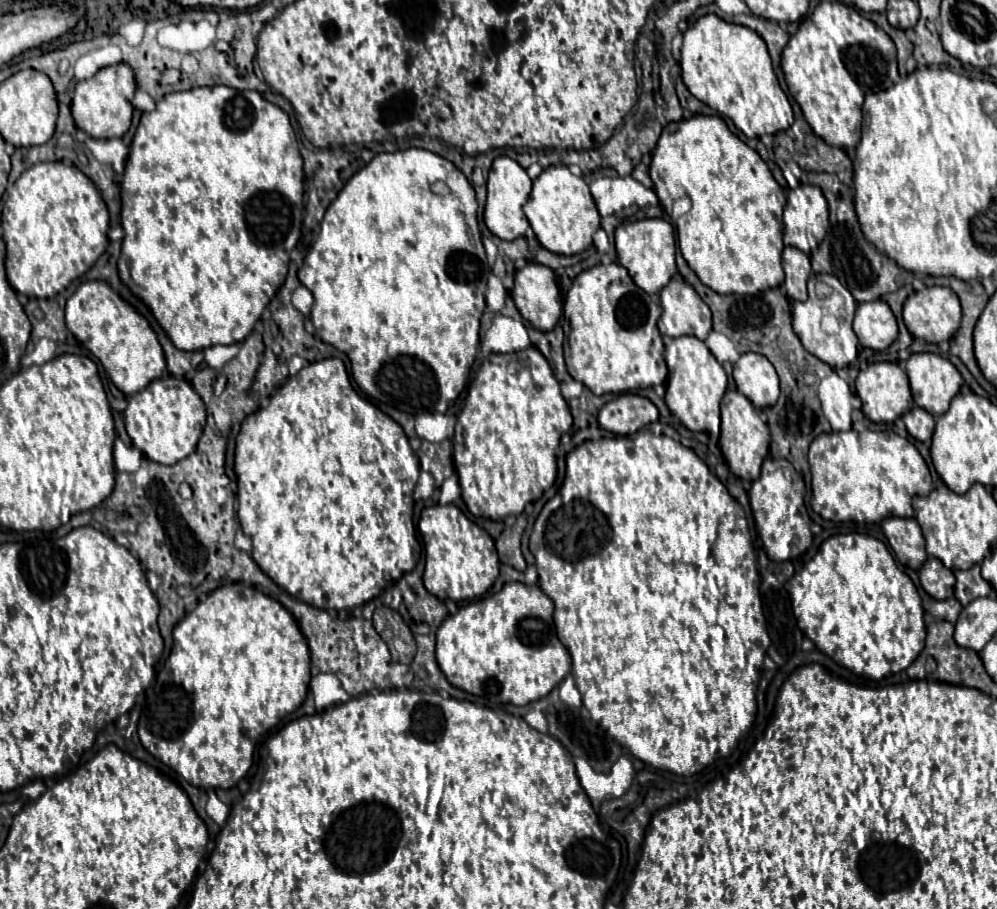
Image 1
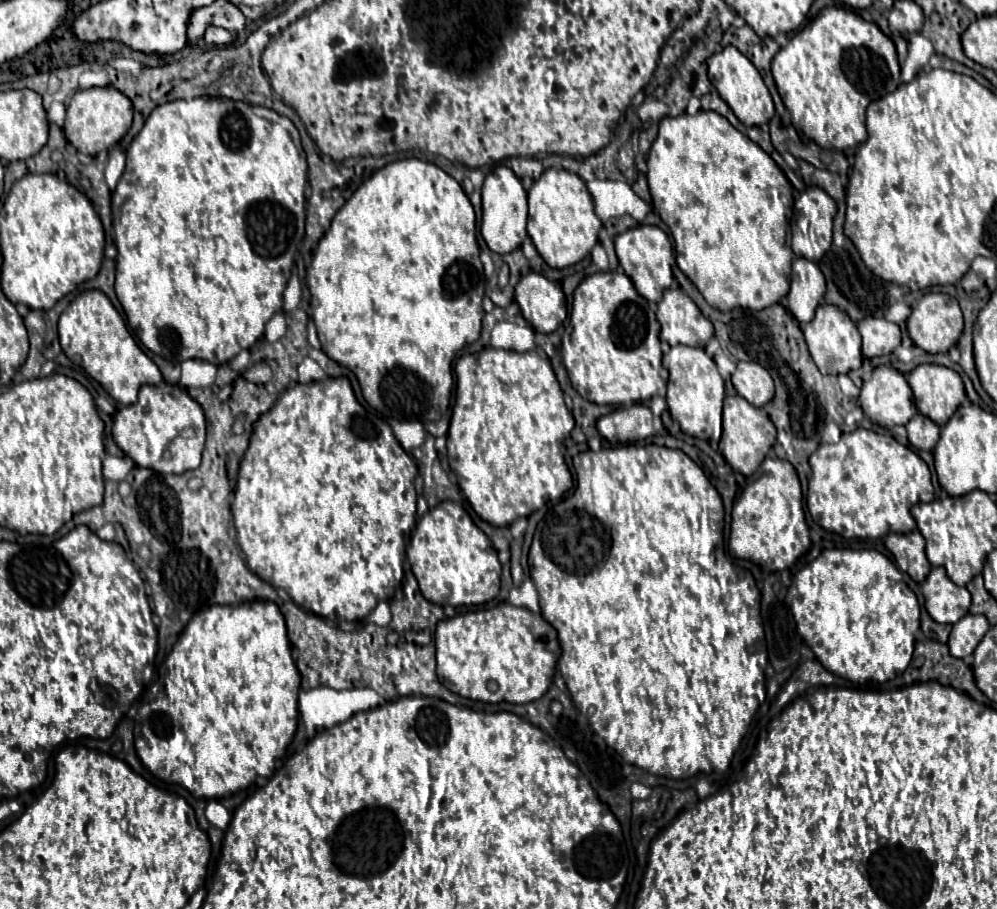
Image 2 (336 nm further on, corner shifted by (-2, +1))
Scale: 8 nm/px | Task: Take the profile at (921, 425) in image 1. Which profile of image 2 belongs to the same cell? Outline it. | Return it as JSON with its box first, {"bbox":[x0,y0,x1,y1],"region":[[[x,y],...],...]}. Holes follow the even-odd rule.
{"bbox":[907,413,939,451],"region":[[[915,413],[913,419],[907,423],[907,433],[909,433],[909,443],[915,449],[931,451],[937,441],[939,441],[939,425],[935,425],[929,417],[923,417],[921,413]]]}

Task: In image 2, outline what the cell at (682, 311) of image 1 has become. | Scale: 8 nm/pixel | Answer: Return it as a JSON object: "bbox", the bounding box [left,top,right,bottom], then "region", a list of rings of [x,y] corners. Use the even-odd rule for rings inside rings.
{"bbox":[657,289,713,347],"region":[[[667,289],[663,293],[663,299],[659,301],[659,309],[657,309],[657,319],[661,323],[659,337],[663,341],[667,341],[669,345],[683,343],[683,345],[693,345],[693,347],[705,347],[707,341],[713,337],[711,321],[707,321],[707,317],[703,317],[699,307],[681,289]]]}

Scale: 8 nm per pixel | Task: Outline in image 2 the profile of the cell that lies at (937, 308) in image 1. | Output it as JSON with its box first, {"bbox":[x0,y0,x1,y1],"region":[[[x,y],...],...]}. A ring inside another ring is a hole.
{"bbox":[907,293,963,353],"region":[[[927,293],[907,319],[913,343],[927,353],[947,353],[963,333],[963,315],[955,297]]]}

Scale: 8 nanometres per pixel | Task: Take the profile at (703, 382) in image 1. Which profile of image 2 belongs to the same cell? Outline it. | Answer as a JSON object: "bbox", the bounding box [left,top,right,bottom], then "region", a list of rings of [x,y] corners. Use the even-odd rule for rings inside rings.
{"bbox":[662,345,725,443],"region":[[[675,345],[662,359],[663,366],[669,372],[669,383],[667,383],[667,407],[669,413],[675,421],[679,421],[681,431],[693,437],[707,440],[710,443],[718,443],[722,435],[722,409],[725,399],[725,381],[719,375],[719,369],[715,361],[699,347],[689,347],[689,345]]]}

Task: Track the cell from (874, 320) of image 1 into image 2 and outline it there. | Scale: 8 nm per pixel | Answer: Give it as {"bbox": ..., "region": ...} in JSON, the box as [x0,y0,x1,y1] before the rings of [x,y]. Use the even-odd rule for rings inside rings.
{"bbox":[859,317,901,358],"region":[[[865,317],[859,321],[859,333],[864,358],[889,355],[895,347],[901,345],[899,327],[883,317]]]}

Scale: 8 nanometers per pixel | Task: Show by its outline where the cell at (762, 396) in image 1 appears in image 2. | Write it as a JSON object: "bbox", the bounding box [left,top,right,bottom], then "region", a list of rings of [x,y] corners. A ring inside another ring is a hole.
{"bbox":[731,361,775,407],"region":[[[739,361],[731,381],[737,393],[755,407],[763,407],[775,395],[771,375],[767,373],[767,369],[763,369],[759,363],[753,361]]]}

